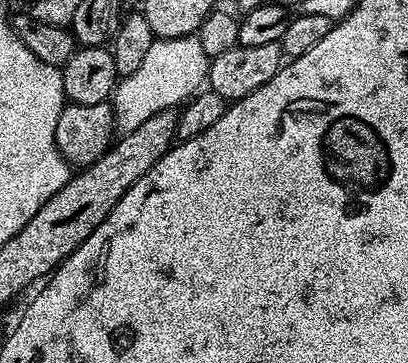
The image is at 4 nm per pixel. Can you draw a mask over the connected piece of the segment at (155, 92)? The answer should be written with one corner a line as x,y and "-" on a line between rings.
197,35
155,39
144,63
133,74
121,77
114,89
112,107
117,131
122,134
131,132
136,130
136,126
148,122
152,114
185,104
207,83
209,71
210,60
204,54

